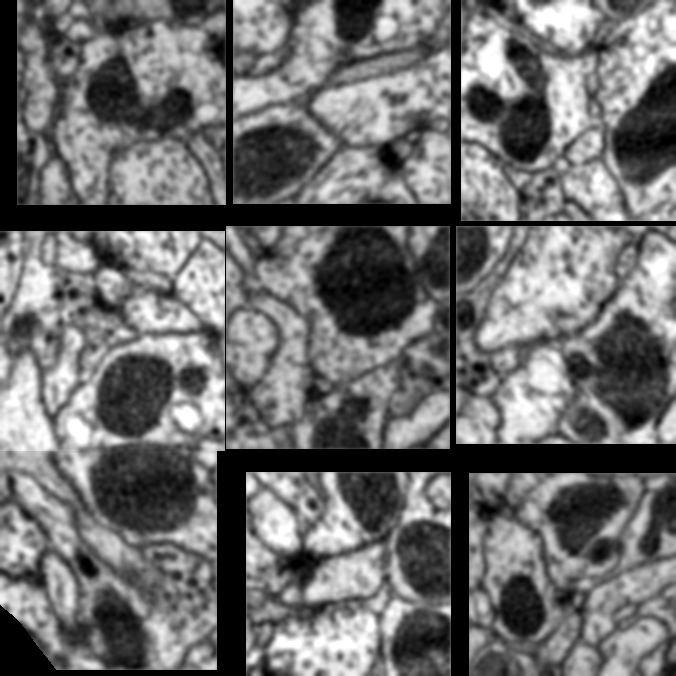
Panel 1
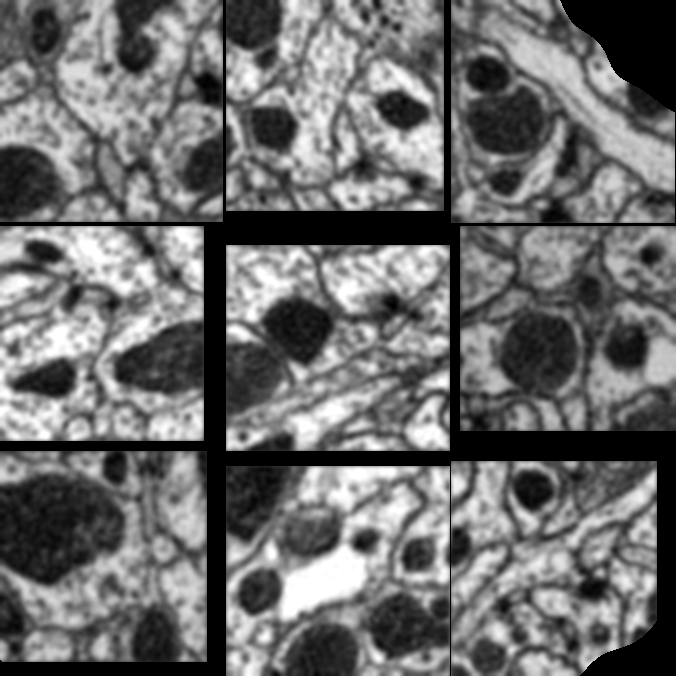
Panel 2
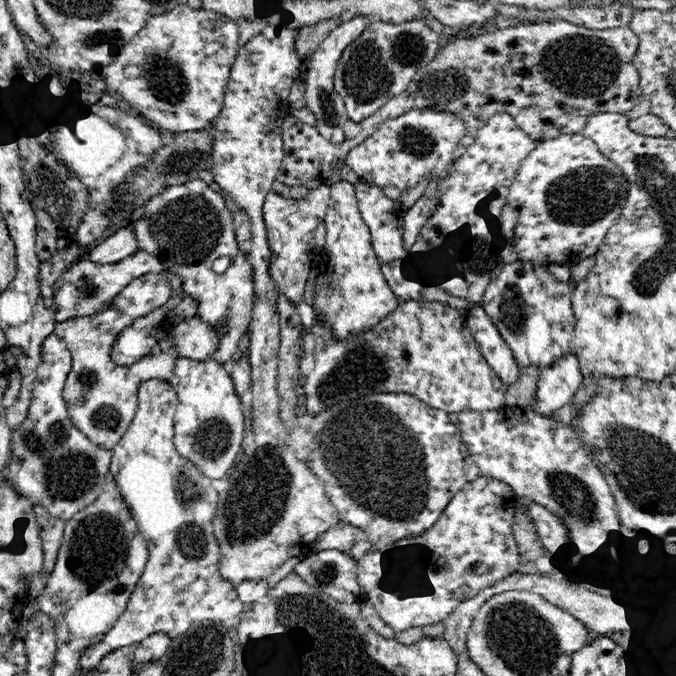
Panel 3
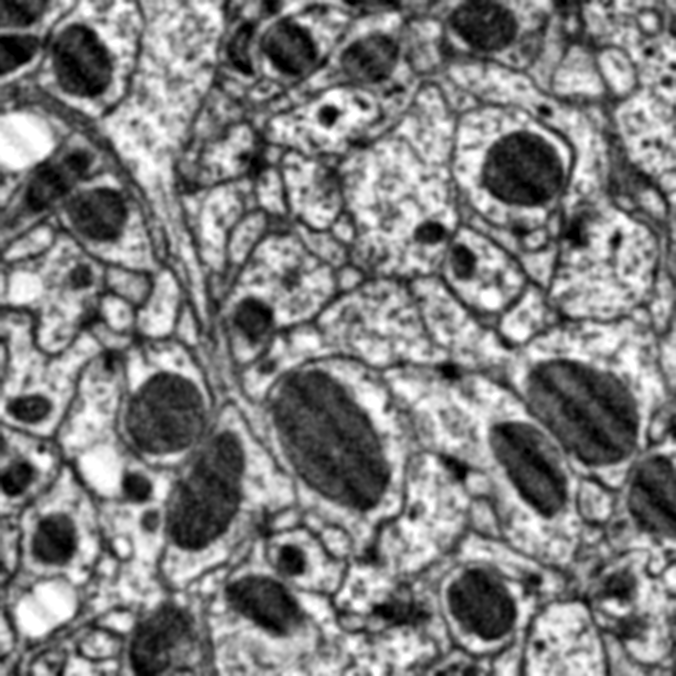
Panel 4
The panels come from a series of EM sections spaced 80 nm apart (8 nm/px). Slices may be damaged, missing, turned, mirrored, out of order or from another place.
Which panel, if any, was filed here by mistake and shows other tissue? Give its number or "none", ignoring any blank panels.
none

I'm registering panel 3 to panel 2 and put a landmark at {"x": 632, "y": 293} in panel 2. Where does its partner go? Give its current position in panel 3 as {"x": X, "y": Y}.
{"x": 155, "y": 126}

